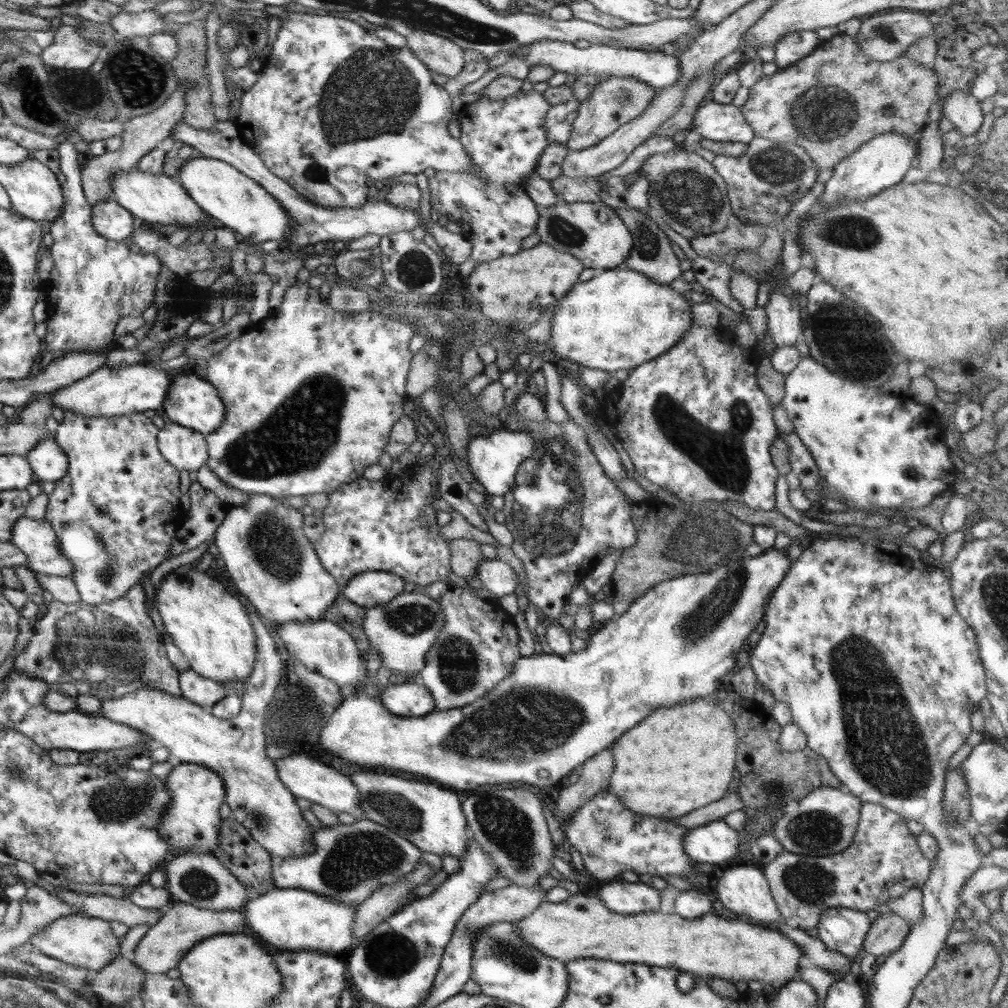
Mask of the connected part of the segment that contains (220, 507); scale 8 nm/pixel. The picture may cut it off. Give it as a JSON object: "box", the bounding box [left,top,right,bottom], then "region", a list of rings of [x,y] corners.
{"box":[169,482,227,558],"region":[[[198,482],[190,485],[187,494],[191,500],[190,515],[185,520],[183,528],[173,537],[169,558],[194,550],[204,542],[212,542],[216,529],[227,513],[224,502]]]}

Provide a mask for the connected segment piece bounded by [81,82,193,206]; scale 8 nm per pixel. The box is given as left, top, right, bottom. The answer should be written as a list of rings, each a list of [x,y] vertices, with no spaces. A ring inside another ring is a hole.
[[[183,82],[176,87],[176,90],[168,97],[168,100],[152,112],[137,116],[124,124],[124,136],[119,149],[114,152],[90,158],[82,169],[81,178],[84,184],[84,193],[90,205],[96,205],[100,201],[108,201],[113,197],[113,176],[119,170],[128,172],[135,168],[138,161],[156,148],[156,144],[171,136],[174,125],[182,121],[182,113],[185,109],[185,94],[193,87],[191,82]]]

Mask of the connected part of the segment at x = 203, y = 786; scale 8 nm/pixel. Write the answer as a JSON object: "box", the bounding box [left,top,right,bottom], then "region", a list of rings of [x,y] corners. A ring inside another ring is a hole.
{"box":[159,763,225,854],"region":[[[180,763],[166,775],[165,785],[171,803],[160,818],[159,835],[169,842],[173,850],[181,848],[206,848],[212,854],[219,843],[223,819],[219,808],[225,802],[224,781],[213,770],[196,763]]]}

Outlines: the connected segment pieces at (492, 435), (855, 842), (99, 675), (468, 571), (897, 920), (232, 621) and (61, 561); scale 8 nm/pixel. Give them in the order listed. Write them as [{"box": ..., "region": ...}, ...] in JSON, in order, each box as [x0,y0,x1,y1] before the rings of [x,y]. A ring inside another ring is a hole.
[{"box":[466,428,535,496],"region":[[[496,428],[469,440],[466,458],[469,471],[490,496],[504,496],[515,486],[518,467],[535,451],[533,438],[523,430],[513,432]]]},{"box":[762,802,932,929],"region":[[[865,802],[860,809],[860,822],[850,846],[842,852],[818,858],[783,851],[762,868],[770,885],[771,895],[785,923],[792,928],[810,929],[818,924],[820,915],[827,908],[858,909],[867,913],[879,904],[898,898],[912,889],[920,889],[928,880],[932,862],[926,858],[907,826],[907,820],[882,804]]]},{"box":[10,583,180,702],"region":[[[140,583],[135,584],[124,596],[112,602],[93,606],[84,604],[82,600],[64,603],[52,598],[44,616],[40,620],[34,620],[33,625],[34,634],[26,648],[16,657],[10,673],[18,671],[51,685],[74,684],[79,694],[93,695],[101,702],[112,701],[112,698],[122,699],[124,695],[130,695],[142,688],[158,689],[180,699],[179,672],[168,660],[164,638],[152,623],[146,609],[146,593]]]},{"box":[449,539,484,578],"region":[[[452,539],[449,542],[451,572],[463,578],[477,576],[477,566],[484,558],[479,545],[474,539]]]},{"box":[863,914,910,956],"region":[[[883,914],[871,921],[870,930],[863,942],[864,952],[888,956],[896,952],[909,933],[910,926],[899,914]]]},{"box":[155,565,257,682],"region":[[[182,565],[170,571],[156,587],[155,592],[156,608],[162,618],[165,631],[172,637],[176,648],[183,652],[183,655],[190,663],[190,668],[204,678],[216,682],[243,682],[253,671],[257,648],[247,609],[234,595],[231,595],[226,588],[205,572],[196,571],[193,565]]]},{"box":[9,516,75,576],"region":[[[22,516],[13,526],[13,536],[9,542],[27,556],[27,567],[32,571],[73,576],[75,566],[65,557],[52,523],[45,518]]]}]

